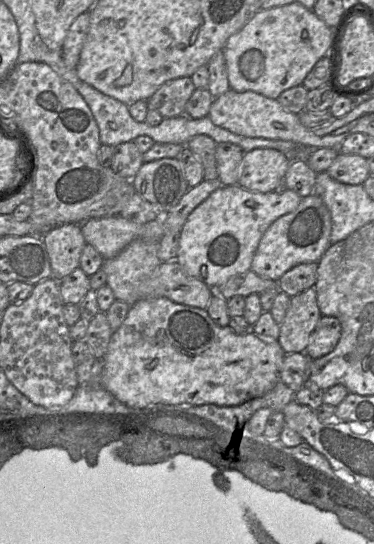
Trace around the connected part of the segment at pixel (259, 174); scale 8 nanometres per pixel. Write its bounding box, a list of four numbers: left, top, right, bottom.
[238,148,291,191]

